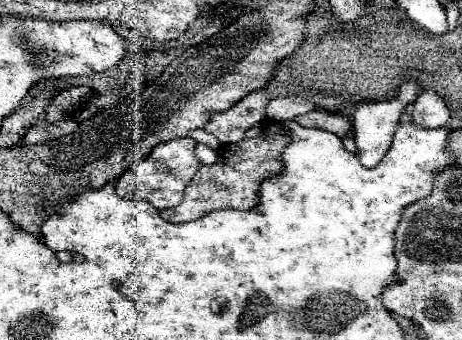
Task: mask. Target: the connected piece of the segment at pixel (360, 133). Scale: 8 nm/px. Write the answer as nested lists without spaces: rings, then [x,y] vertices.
[[[406,82],[400,88],[400,94],[394,100],[358,106],[358,110],[354,114],[352,130],[354,130],[354,140],[356,140],[356,156],[358,156],[358,160],[360,160],[360,164],[364,168],[372,168],[372,166],[376,166],[382,160],[382,156],[386,154],[386,150],[392,144],[392,136],[396,132],[396,126],[398,126],[398,120],[400,120],[402,112],[406,110],[408,104],[412,104],[418,98],[418,94],[420,94],[418,88],[420,88],[418,82]]]

